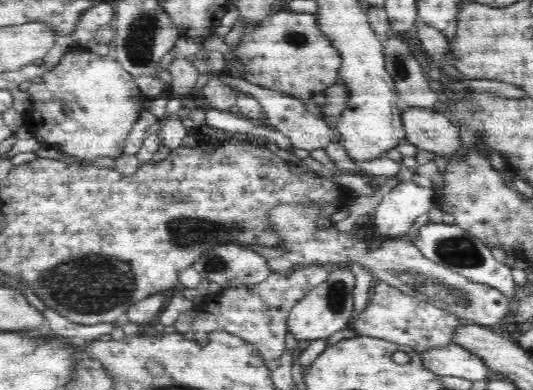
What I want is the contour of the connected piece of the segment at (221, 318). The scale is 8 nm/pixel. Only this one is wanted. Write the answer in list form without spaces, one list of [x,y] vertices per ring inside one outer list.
[[[297,266],[284,273],[272,272],[268,278],[252,286],[227,287],[220,296],[212,296],[204,302],[191,327],[191,336],[196,336],[198,345],[208,344],[208,334],[216,330],[226,331],[257,346],[262,360],[274,360],[285,351],[287,319],[290,310],[314,287],[326,282],[331,269],[325,266]]]

